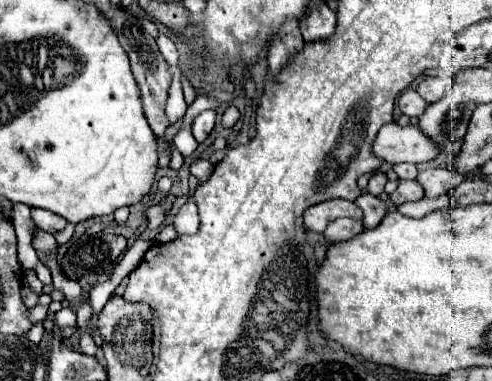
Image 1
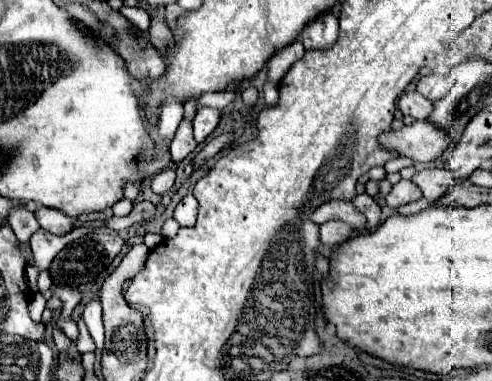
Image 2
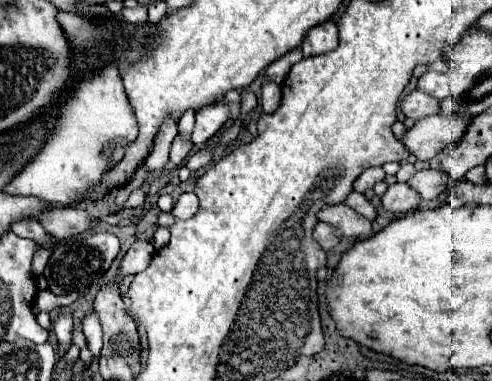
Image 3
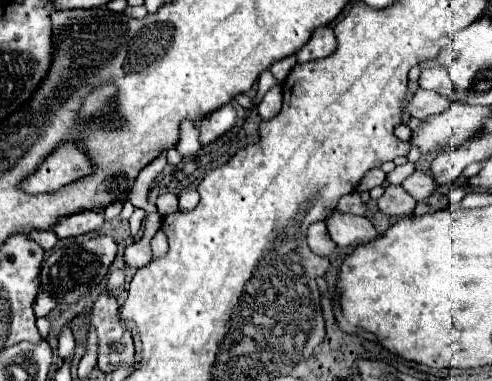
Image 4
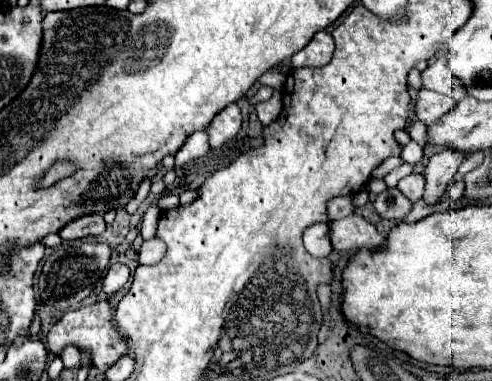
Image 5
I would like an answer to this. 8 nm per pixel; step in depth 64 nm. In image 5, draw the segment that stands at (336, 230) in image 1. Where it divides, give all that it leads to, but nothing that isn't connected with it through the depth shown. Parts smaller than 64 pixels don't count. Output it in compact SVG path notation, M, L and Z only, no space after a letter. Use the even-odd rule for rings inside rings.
M318 222L318 224L312 224L306 232L304 232L304 246L306 250L320 258L320 256L330 256L330 252L334 250L332 248L332 242L328 238L328 226Z

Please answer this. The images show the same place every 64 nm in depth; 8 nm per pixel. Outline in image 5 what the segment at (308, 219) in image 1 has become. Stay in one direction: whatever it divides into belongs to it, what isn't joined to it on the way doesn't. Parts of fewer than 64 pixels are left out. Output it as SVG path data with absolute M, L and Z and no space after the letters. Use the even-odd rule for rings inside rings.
M348 216L330 222L330 240L336 250L360 250L360 248L380 248L384 236L362 216Z

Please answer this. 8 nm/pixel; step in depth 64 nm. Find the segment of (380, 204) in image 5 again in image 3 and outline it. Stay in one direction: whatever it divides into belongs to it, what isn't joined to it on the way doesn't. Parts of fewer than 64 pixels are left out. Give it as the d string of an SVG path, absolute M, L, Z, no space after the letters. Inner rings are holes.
M402 182L392 184L388 192L382 196L382 206L392 214L406 214L410 210L416 210L420 202L420 194Z

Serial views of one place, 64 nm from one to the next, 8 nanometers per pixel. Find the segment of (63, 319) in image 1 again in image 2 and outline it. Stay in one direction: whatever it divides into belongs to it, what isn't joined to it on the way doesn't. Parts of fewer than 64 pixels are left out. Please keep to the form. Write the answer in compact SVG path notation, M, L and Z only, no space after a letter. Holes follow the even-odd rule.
M59 314L55 318L55 322L60 325L60 327L64 331L65 335L69 339L71 339L73 341L77 340L79 331L78 331L78 327L77 327L76 322L74 322L74 320L72 318L70 318L69 320L63 320L61 315Z

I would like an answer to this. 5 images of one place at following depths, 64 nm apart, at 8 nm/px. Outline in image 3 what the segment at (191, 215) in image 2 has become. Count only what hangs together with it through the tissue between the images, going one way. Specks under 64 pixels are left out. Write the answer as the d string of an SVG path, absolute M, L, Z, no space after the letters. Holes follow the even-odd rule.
M186 192L176 202L172 214L180 220L188 220L196 214L196 210L198 210L198 196L194 192Z

